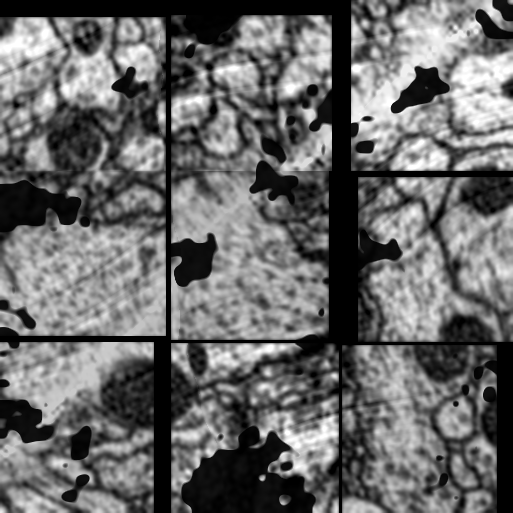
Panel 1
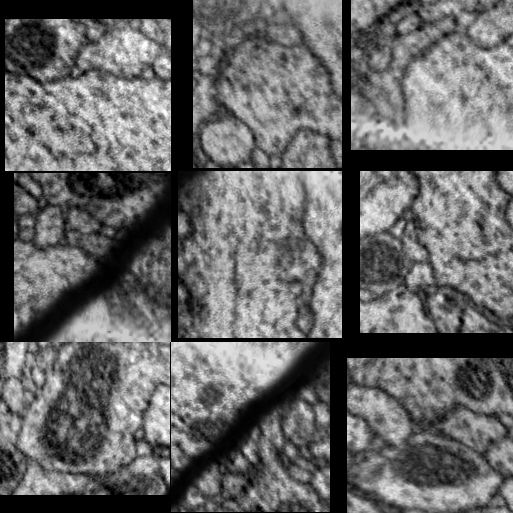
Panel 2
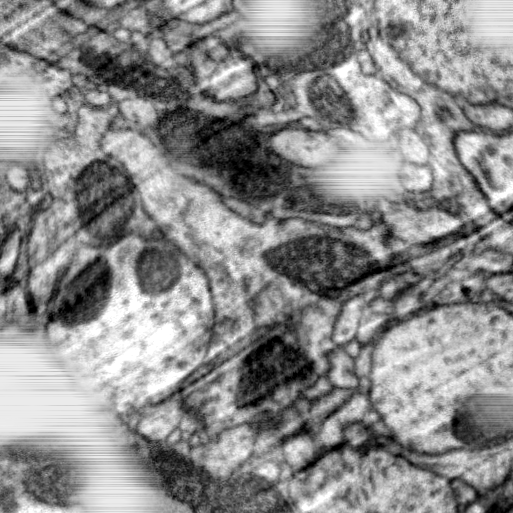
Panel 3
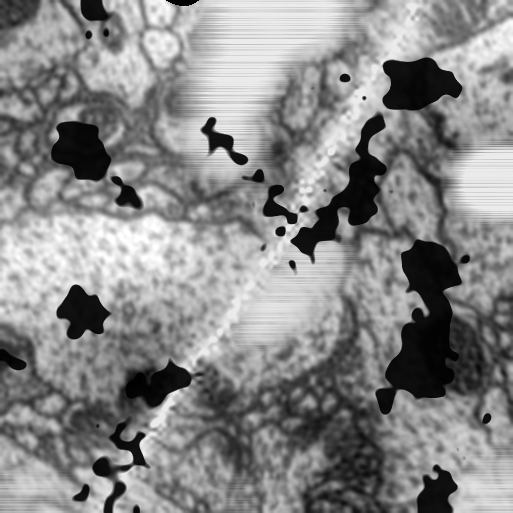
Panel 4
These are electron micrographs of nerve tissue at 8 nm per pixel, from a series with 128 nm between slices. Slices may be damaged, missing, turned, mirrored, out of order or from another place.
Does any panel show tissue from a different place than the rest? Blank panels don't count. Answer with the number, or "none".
3

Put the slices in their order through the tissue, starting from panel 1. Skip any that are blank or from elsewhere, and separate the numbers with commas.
1, 4, 2

